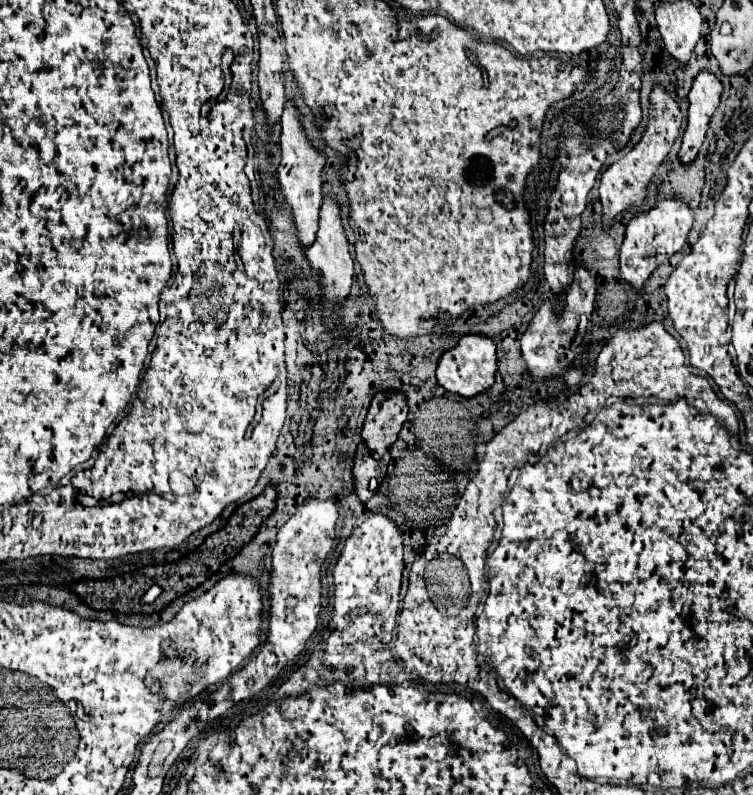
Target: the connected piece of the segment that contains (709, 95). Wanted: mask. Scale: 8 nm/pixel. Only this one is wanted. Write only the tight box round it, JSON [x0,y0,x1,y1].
[678,71,722,165]

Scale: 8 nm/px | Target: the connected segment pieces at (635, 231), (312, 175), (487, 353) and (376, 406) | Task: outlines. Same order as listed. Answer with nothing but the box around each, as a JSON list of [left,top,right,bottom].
[[620,199,694,293],[278,101,324,249],[436,335,498,397],[362,391,408,453]]

